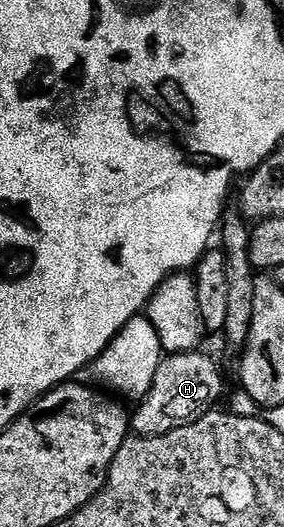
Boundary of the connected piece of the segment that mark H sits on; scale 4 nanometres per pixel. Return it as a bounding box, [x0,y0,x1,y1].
[129,350,223,436]

